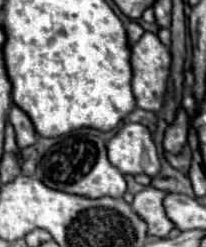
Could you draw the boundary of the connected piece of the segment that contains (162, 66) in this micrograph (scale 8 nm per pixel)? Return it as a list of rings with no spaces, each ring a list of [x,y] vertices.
[[[145,32],[131,48],[133,96],[139,108],[157,112],[163,106],[165,80],[171,68],[171,54],[159,42],[157,34]]]

